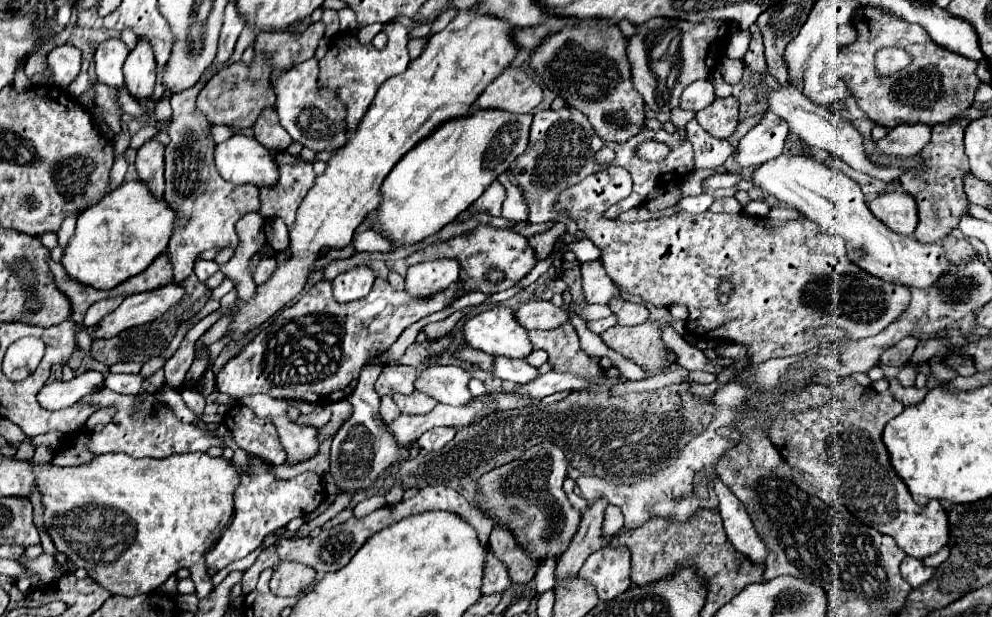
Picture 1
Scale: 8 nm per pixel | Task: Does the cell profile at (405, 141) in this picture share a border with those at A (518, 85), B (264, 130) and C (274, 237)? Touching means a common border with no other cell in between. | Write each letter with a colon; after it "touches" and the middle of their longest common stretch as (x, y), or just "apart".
A: touches (487, 85)
B: apart
C: touches (288, 238)

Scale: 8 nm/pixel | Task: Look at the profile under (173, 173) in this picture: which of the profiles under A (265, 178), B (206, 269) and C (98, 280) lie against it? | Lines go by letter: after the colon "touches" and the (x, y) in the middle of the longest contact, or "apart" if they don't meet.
A: touches (227, 179)
B: touches (193, 265)
C: touches (176, 219)

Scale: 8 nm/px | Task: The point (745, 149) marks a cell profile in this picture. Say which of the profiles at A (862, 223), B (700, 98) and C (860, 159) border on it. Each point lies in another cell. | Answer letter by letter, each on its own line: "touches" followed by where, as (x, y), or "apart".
A: touches (766, 161)
B: apart
C: touches (781, 117)

